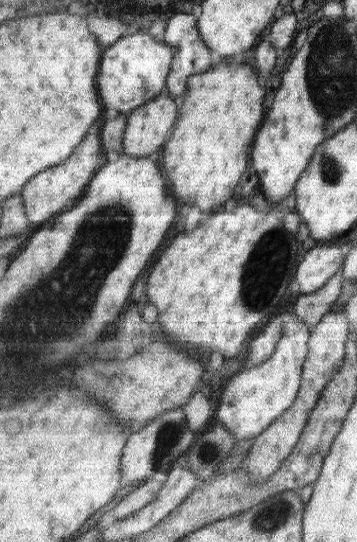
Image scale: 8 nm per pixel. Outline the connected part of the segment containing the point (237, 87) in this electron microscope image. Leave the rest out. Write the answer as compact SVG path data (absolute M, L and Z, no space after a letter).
M232 58L226 59L207 73L198 73L190 77L189 91L182 105L182 113L171 141L165 146L164 166L171 189L182 201L200 205L205 211L225 207L231 195L245 179L245 173L251 165L257 133L263 127L267 117L267 89L261 85L259 75L251 65L240 65Z

